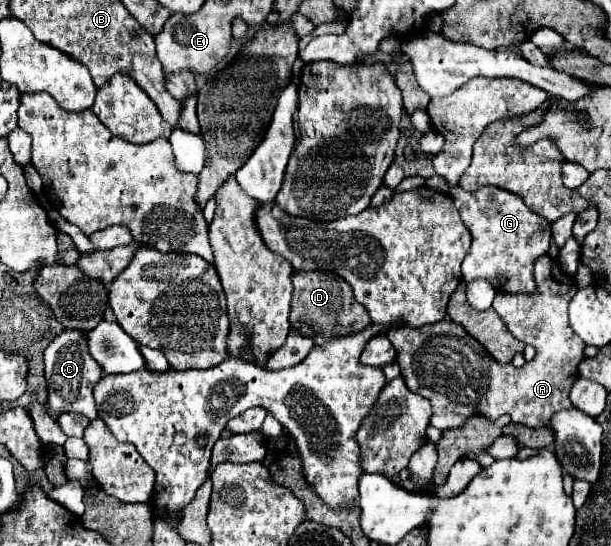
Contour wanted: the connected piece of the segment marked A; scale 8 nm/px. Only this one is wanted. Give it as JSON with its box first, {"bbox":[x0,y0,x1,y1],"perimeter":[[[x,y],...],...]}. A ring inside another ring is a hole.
{"bbox":[387,256,585,430],"perimeter":[[[549,256],[535,262],[535,280],[537,292],[531,296],[503,296],[499,292],[493,300],[493,308],[511,334],[537,350],[537,356],[523,368],[495,364],[495,360],[487,356],[487,350],[451,318],[421,328],[403,326],[387,334],[397,350],[397,364],[401,366],[407,388],[431,402],[431,426],[447,430],[459,428],[459,424],[473,414],[483,414],[489,420],[509,414],[517,424],[539,428],[547,426],[549,416],[555,412],[573,408],[569,390],[577,380],[577,366],[585,358],[585,344],[573,334],[567,318],[567,304],[571,296],[575,296],[577,284],[571,276],[563,274],[559,264]]]}

